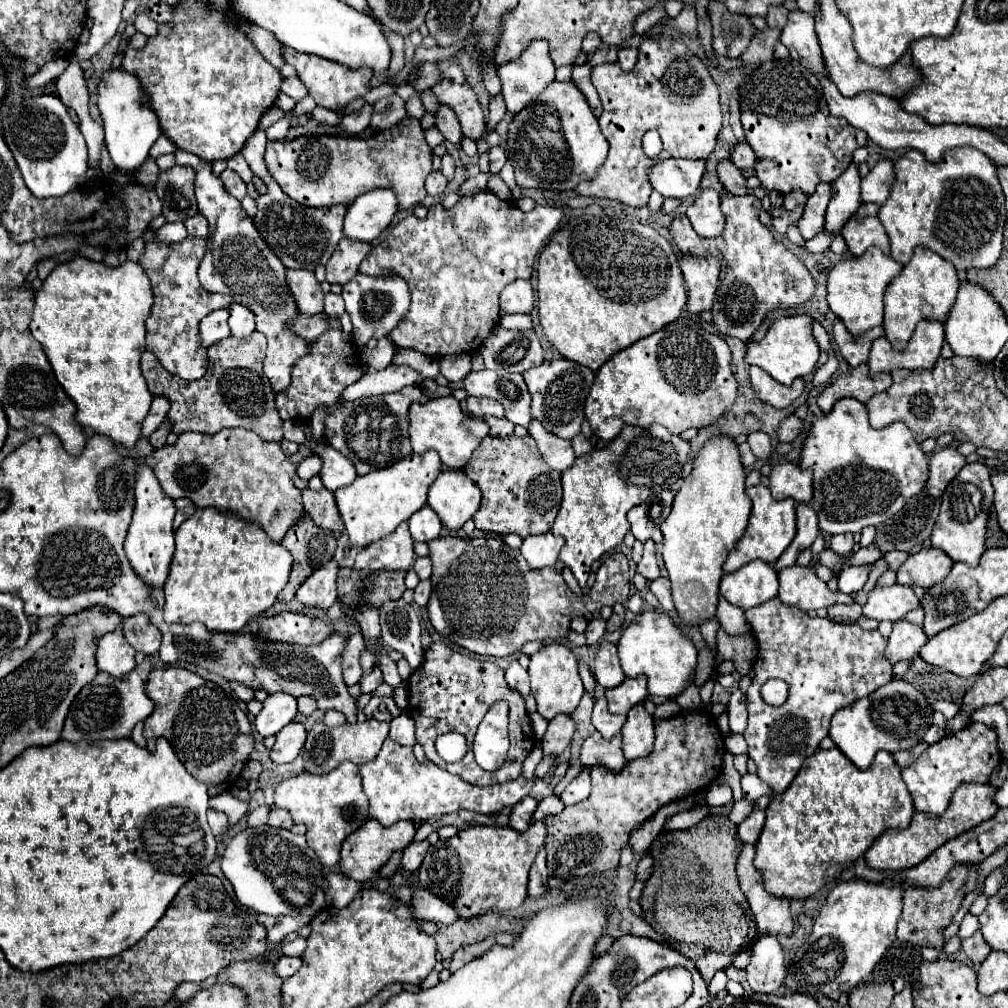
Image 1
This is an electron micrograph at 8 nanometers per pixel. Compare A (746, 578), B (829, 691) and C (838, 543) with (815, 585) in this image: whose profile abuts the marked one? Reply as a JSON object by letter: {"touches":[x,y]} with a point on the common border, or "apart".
{"A":{"touches":[777,583]},"B":{"touches":[791,606]},"C":"apart"}

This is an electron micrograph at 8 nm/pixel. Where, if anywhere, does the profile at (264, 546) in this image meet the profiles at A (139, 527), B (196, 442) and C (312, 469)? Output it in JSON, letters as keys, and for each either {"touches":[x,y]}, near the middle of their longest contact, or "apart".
{"A":{"touches":[171,560]},"B":{"touches":[243,518]},"C":"apart"}

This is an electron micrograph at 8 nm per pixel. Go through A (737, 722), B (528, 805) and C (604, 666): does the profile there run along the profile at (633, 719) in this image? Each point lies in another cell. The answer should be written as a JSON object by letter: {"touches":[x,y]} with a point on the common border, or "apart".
{"A":"apart","B":"apart","C":"apart"}

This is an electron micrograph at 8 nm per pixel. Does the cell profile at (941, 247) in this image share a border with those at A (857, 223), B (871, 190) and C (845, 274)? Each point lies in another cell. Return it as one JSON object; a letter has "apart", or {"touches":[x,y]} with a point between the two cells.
{"A":{"touches":[884,230]},"B":{"touches":[891,184]},"C":{"touches":[896,260]}}

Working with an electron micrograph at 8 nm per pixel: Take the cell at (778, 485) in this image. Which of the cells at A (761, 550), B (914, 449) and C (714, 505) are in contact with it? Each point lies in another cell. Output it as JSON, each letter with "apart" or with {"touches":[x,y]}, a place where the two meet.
{"A":{"touches":[782,499]},"B":{"touches":[812,479]},"C":"apart"}

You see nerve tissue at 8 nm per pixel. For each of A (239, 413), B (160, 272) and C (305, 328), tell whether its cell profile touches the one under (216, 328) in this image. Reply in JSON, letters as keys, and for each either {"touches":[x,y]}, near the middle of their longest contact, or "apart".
{"A":{"touches":[218,341]},"B":{"touches":[200,321]},"C":"apart"}

